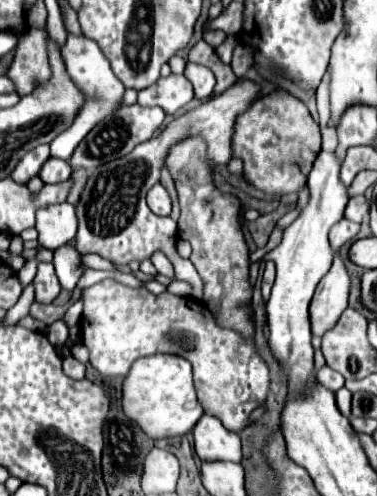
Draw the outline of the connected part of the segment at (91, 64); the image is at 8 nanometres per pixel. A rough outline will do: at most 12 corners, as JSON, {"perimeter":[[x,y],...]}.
{"perimeter":[[69,35],[61,49],[69,77],[91,101],[51,141],[63,161],[123,97],[101,49]]}

